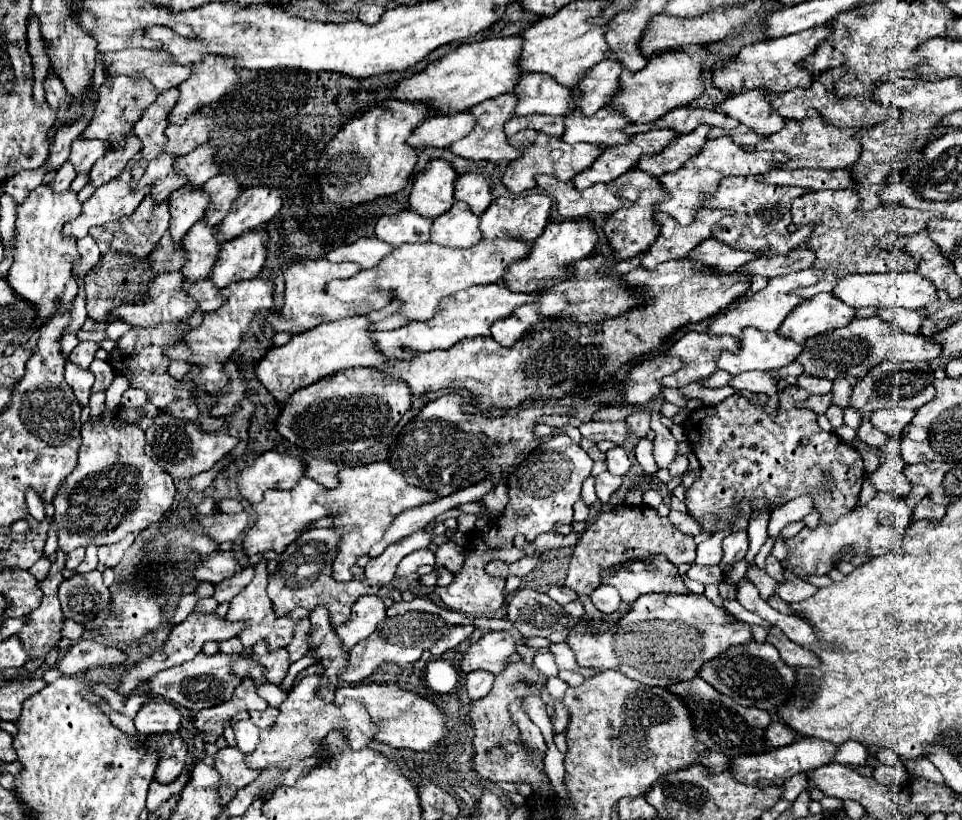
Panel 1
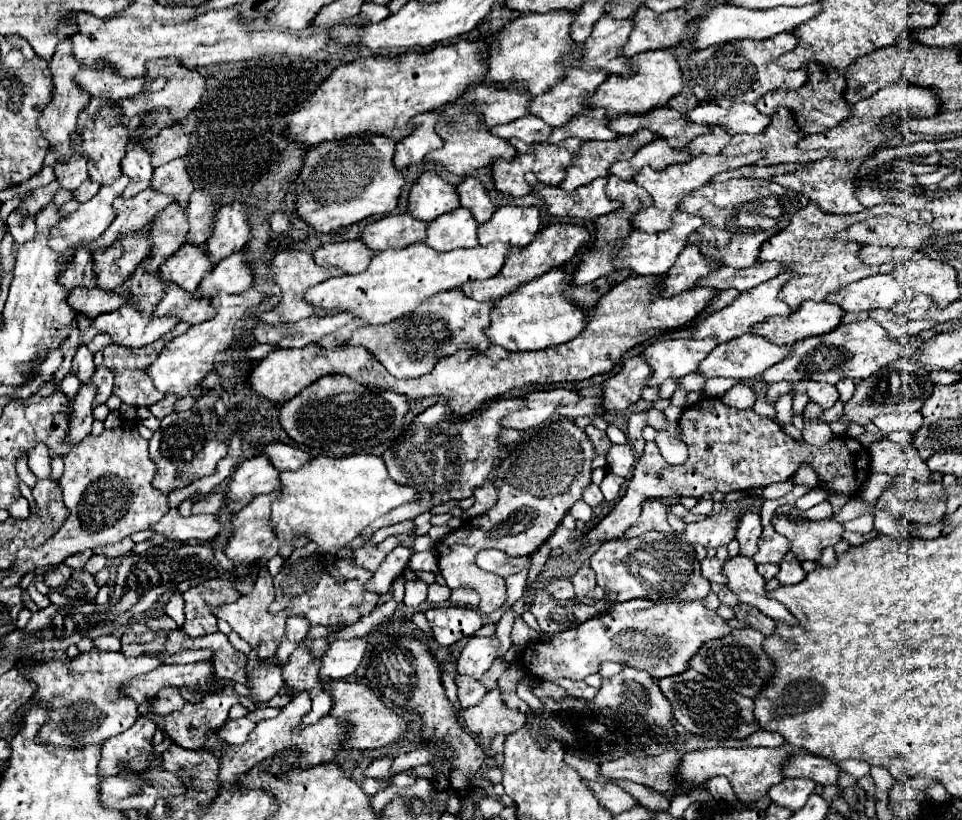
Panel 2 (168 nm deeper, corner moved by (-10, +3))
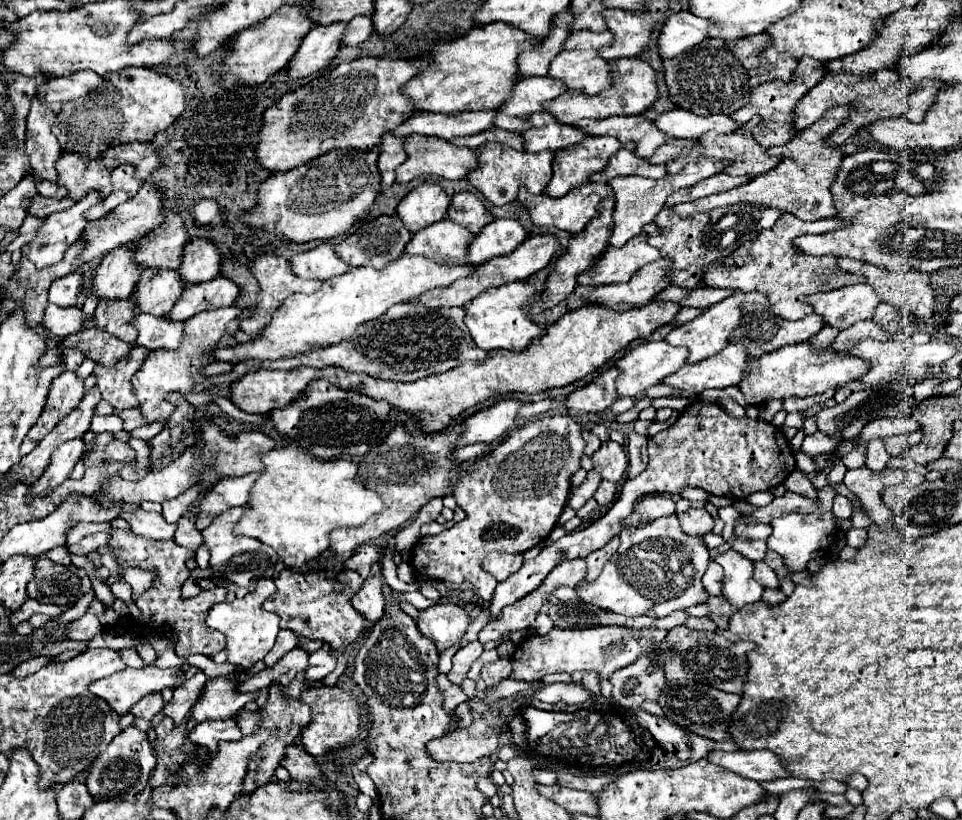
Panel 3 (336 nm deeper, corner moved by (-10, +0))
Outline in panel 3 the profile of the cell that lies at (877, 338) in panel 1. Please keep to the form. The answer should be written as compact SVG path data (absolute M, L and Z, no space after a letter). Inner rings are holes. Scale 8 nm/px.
M805 341L797 345L787 345L787 347L781 347L779 351L757 357L753 363L747 365L747 377L737 387L741 389L747 405L759 407L773 399L781 401L787 397L807 397L807 395L825 393L831 387L833 389L845 387L865 371L867 371L867 363L863 363L863 359L841 357L831 347L827 347L825 351L817 351Z

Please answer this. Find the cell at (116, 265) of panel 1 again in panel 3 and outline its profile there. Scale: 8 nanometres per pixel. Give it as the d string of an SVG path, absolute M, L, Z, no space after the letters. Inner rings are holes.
M47 303L45 307L45 321L43 321L43 327L63 339L71 333L77 333L81 331L83 327L83 311L77 309L77 307L55 307L53 303Z

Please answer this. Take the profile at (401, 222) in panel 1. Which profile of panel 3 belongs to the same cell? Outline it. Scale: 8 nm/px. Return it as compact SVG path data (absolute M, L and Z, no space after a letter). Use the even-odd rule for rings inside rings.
M377 217L373 221L363 221L359 223L341 243L333 245L335 255L339 255L339 259L343 259L347 265L351 267L373 267L373 269L383 269L385 265L389 265L393 259L397 259L405 245L409 243L409 239L413 237L411 231L407 231L403 227L403 223L399 223L397 217Z

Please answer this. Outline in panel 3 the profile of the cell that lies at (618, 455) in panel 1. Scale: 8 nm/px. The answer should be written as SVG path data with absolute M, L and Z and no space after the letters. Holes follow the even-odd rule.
M607 441L591 455L593 471L597 471L605 481L617 483L627 471L627 455L623 445L615 441Z

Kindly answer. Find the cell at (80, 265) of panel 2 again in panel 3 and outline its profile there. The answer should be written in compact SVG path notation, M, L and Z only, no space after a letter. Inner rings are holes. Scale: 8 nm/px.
M71 273L65 277L59 277L51 283L49 287L49 301L59 305L59 307L71 307L77 301L77 293L81 289L81 275L79 273Z

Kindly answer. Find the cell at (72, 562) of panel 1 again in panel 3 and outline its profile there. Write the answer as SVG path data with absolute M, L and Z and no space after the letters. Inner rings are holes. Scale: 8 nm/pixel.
M55 547L55 549L49 549L45 553L45 557L49 557L51 561L59 563L59 565L69 565L71 563L71 553L65 549L65 547Z

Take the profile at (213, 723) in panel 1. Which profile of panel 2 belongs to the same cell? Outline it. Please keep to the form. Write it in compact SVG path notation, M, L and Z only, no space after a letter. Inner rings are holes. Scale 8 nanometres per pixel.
M225 686L221 694L215 694L215 696L207 696L203 698L201 702L197 704L185 704L183 710L179 712L171 712L167 714L169 720L165 720L165 728L167 728L167 734L171 734L171 738L183 746L183 748L189 748L189 750L199 750L199 748L207 748L207 750L213 750L215 754L221 754L221 748L225 744L225 740L215 734L219 732L219 728L223 728L225 724L225 716L229 712L229 708L237 704L237 692L233 686ZM179 722L187 722L187 724L179 724ZM173 724L173 726L171 726Z

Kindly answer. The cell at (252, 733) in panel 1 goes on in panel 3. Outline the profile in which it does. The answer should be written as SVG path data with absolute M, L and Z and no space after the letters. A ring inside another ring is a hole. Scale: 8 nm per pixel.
M221 719L221 721L207 721L203 725L197 725L189 733L189 741L193 745L203 747L207 753L217 753L217 745L221 741L237 741L243 737L239 727L235 725L233 719Z

